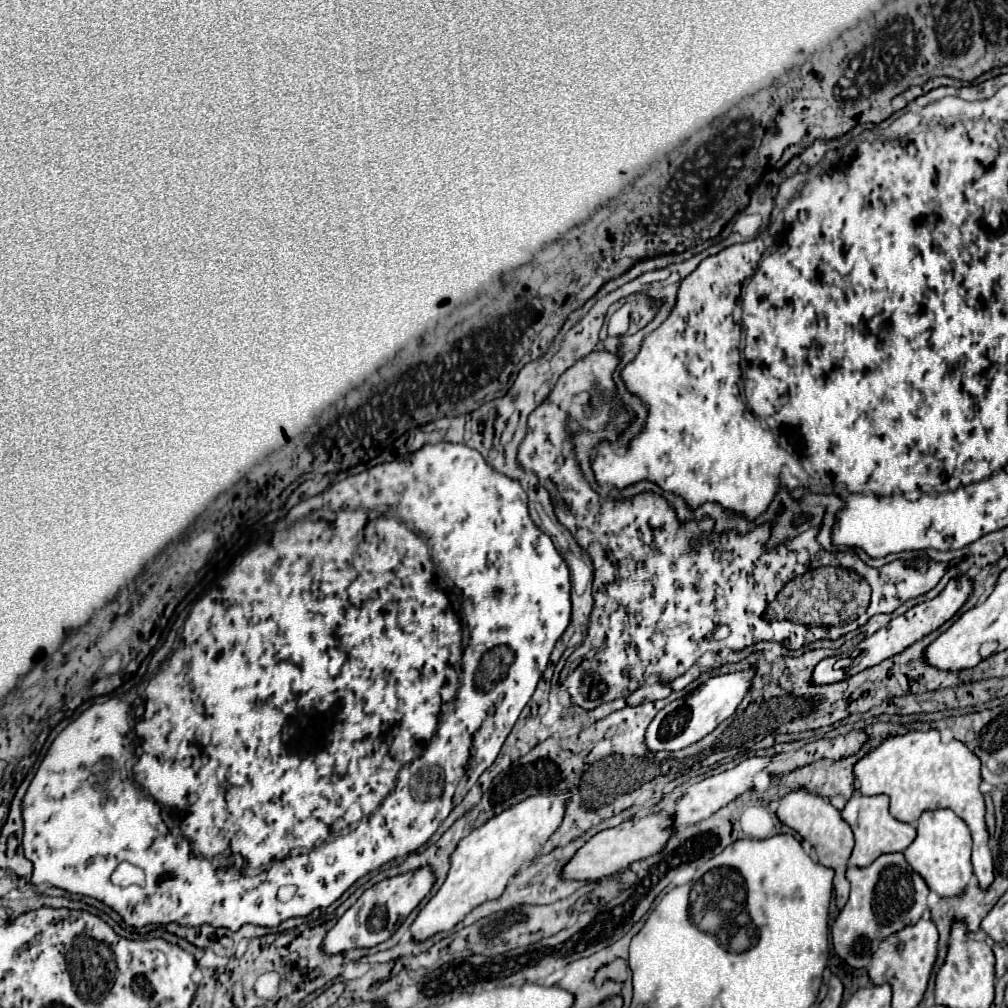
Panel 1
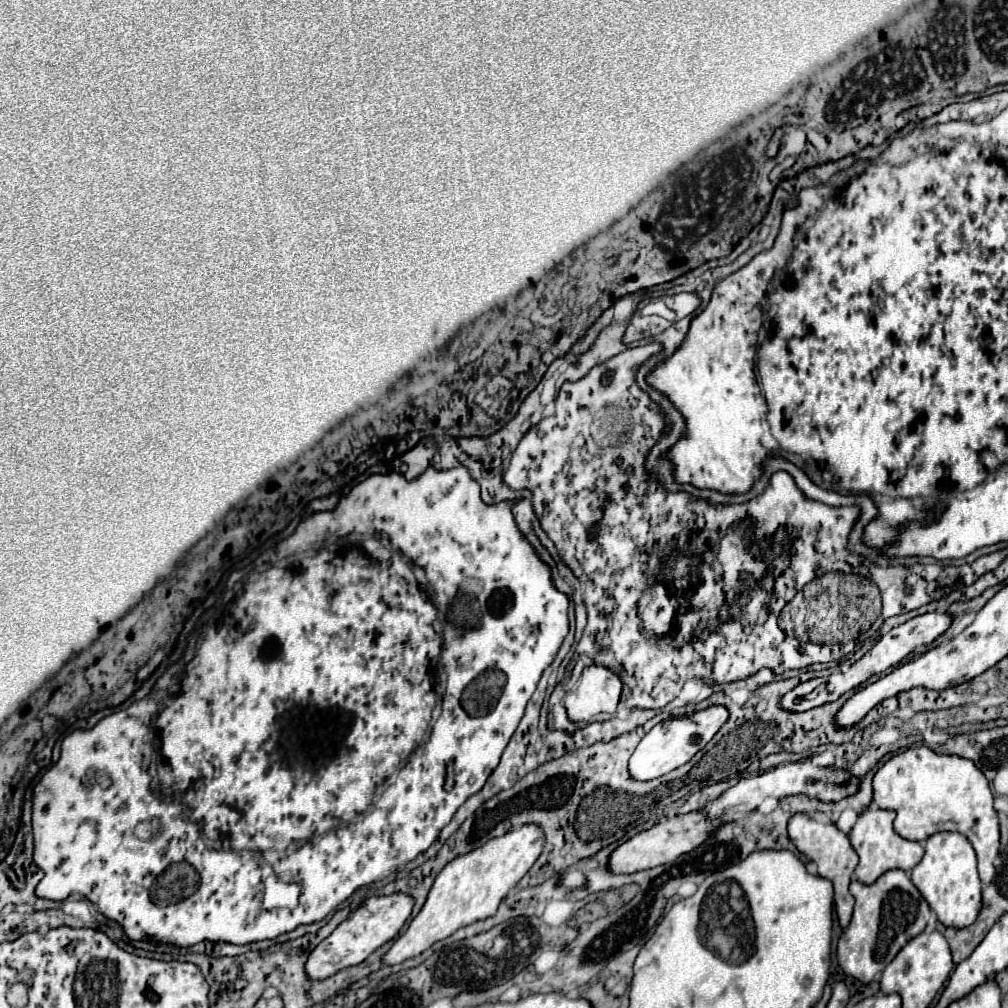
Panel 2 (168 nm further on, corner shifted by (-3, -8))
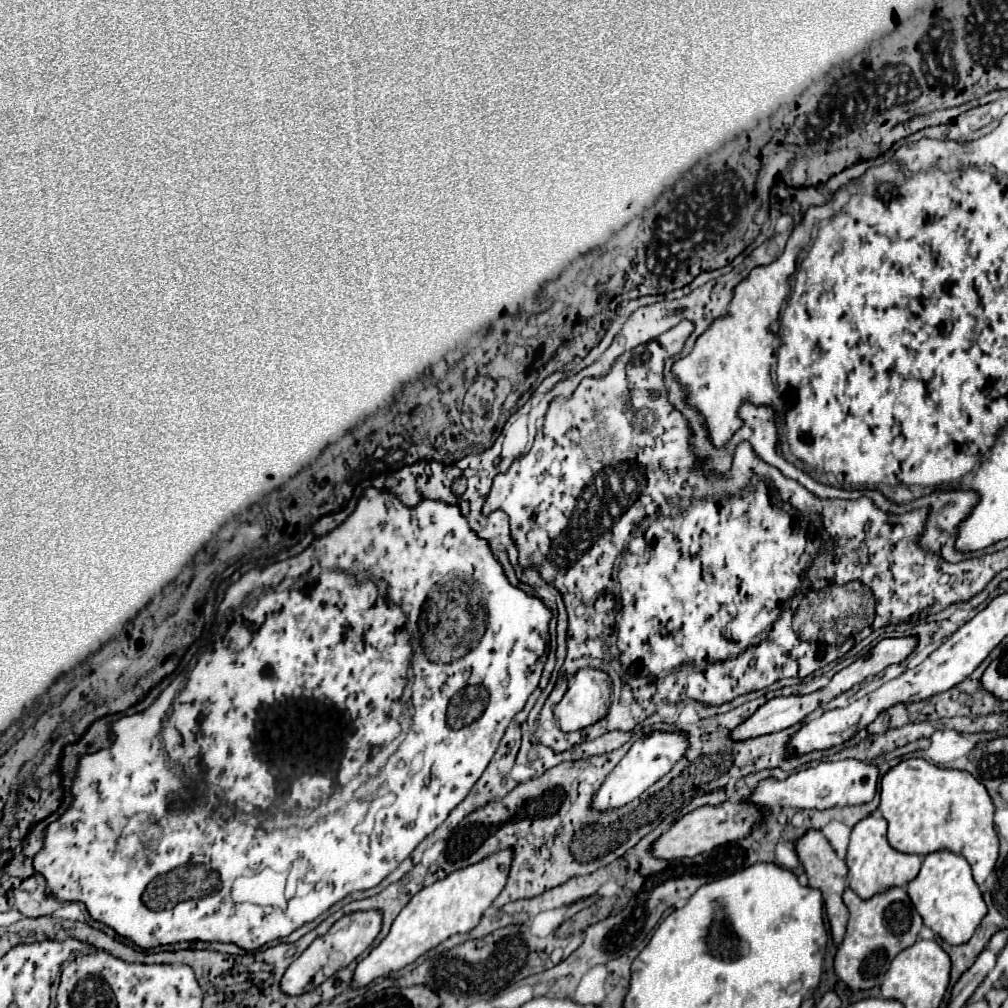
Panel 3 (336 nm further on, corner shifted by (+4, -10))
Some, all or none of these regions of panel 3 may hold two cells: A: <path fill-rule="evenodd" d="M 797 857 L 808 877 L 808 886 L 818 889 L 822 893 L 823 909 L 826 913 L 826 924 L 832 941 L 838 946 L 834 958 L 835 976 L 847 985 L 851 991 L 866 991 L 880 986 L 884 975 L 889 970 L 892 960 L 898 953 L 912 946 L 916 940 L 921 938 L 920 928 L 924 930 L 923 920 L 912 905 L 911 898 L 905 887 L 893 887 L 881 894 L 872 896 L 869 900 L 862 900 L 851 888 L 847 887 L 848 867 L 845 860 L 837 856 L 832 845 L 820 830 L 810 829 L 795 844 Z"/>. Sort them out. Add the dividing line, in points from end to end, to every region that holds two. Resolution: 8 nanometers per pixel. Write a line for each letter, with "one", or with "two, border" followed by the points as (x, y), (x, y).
A: two, border (846, 886), (842, 892), (842, 900), (847, 908), (848, 919), (843, 939), (838, 947)

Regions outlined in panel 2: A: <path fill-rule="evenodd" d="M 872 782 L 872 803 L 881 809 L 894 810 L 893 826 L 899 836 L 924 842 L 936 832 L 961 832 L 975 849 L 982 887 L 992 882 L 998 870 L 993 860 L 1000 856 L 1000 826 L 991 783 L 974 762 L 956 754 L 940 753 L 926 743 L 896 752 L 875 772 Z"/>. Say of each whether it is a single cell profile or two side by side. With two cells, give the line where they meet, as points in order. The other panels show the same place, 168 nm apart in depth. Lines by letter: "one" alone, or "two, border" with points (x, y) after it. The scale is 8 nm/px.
A: one

